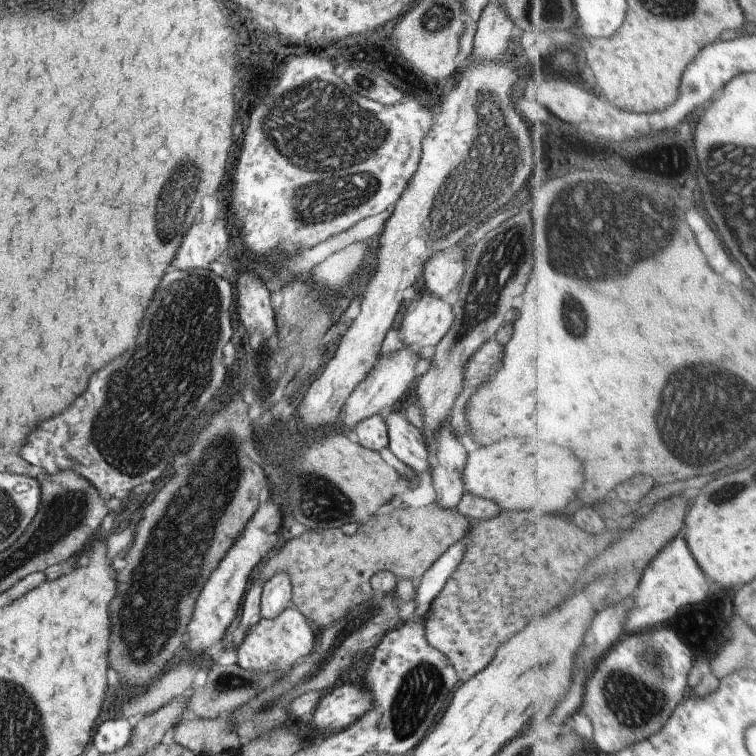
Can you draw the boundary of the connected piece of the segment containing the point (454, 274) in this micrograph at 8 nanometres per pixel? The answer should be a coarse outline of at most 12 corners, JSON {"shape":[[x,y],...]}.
{"shape":[[458,248],[437,251],[422,268],[436,299],[457,291],[465,262]]}

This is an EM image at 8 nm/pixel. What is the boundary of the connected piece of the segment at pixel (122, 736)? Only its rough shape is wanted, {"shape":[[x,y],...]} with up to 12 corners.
{"shape":[[107,719],[92,732],[102,755],[126,743],[132,722]]}

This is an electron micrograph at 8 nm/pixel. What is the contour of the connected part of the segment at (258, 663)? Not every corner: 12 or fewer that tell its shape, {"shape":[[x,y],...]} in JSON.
{"shape":[[289,606],[261,618],[235,644],[235,664],[288,671],[312,651],[317,632]]}

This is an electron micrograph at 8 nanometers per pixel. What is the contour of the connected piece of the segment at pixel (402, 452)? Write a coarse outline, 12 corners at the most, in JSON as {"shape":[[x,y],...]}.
{"shape":[[391,410],[389,452],[417,475],[430,472],[424,435]]}

